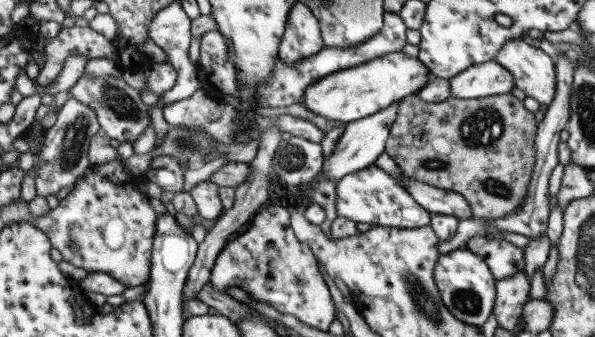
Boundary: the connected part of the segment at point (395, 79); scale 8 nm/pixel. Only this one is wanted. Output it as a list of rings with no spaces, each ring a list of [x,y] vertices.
[[[401,50],[385,53],[382,57],[335,71],[311,83],[302,91],[302,103],[315,115],[347,124],[386,109],[408,95],[417,94],[429,82],[427,75],[429,70],[417,57],[409,57]]]

